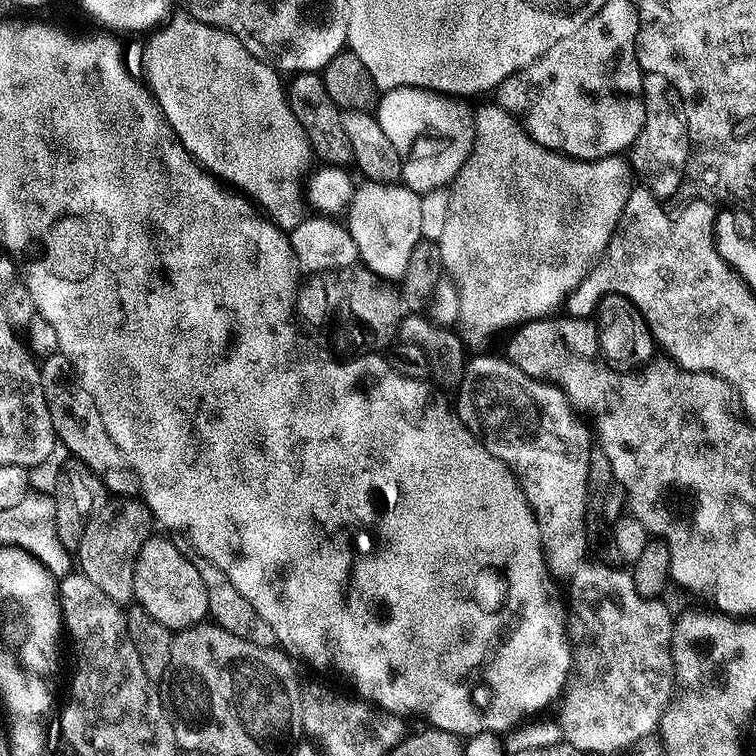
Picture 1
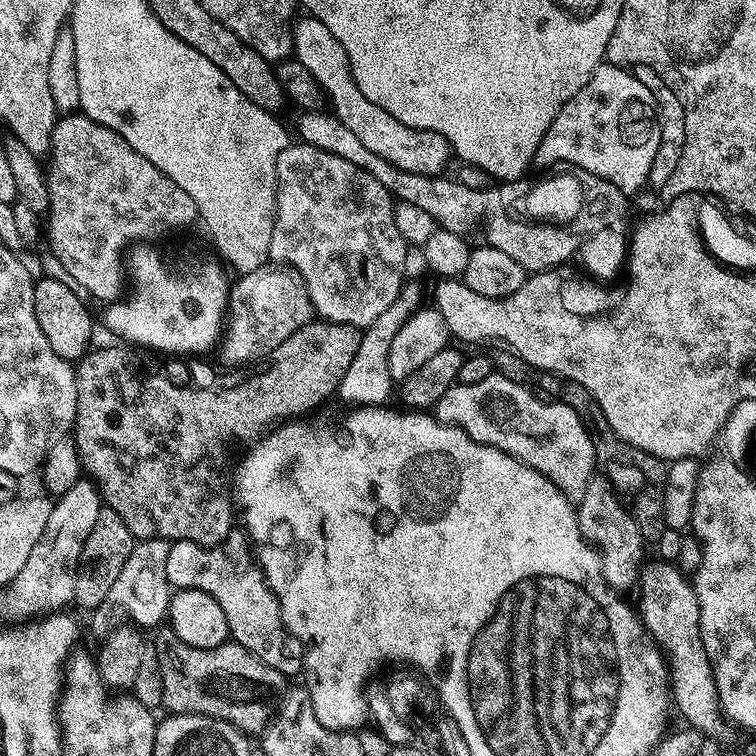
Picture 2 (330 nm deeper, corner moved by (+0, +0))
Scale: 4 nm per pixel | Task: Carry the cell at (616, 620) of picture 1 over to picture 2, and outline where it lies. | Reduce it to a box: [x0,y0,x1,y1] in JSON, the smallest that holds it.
[576,474,646,590]

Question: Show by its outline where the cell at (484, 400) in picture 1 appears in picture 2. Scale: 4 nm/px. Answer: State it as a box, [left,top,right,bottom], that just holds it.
[434,374,598,502]

